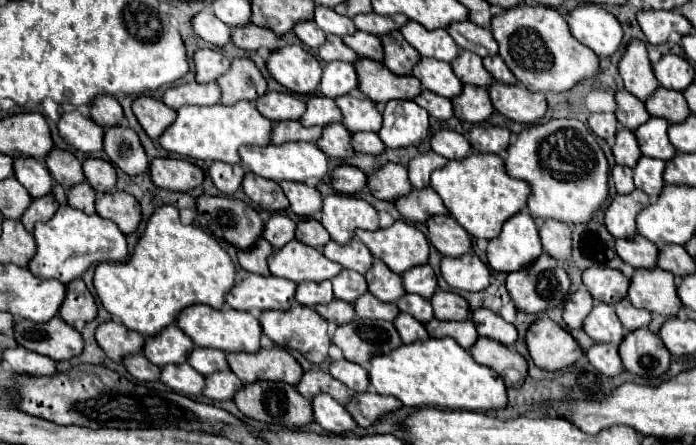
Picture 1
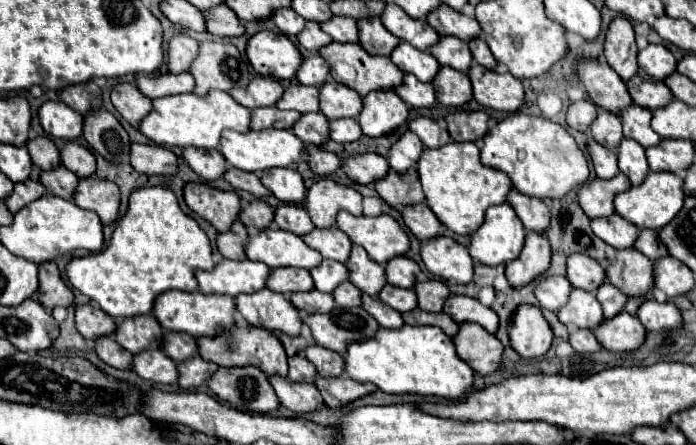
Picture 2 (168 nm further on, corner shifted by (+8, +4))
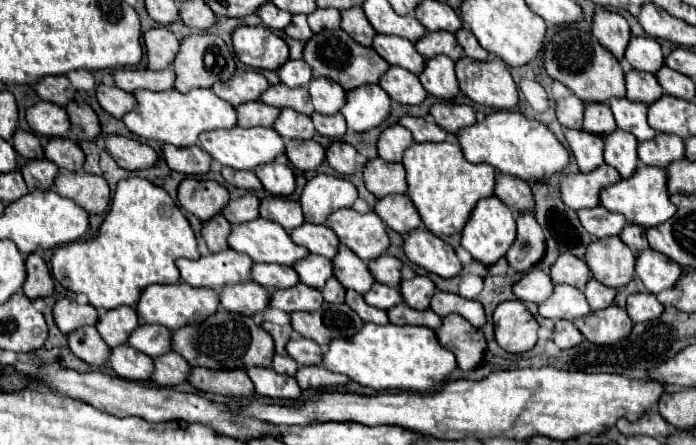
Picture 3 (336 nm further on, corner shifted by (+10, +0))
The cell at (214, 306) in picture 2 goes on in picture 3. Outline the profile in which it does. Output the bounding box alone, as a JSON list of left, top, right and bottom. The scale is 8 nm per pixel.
[137,282,219,330]

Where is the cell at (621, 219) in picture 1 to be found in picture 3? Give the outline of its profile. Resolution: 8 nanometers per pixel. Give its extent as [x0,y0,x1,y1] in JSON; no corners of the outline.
[561,166,621,210]

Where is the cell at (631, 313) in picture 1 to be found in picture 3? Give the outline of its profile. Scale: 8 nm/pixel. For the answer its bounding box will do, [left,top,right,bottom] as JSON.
[583,278,615,310]

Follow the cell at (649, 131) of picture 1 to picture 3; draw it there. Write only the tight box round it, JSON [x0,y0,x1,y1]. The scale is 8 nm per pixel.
[609,98,657,142]

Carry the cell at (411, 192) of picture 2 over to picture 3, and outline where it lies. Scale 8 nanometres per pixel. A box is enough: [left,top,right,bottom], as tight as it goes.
[363,158,407,198]

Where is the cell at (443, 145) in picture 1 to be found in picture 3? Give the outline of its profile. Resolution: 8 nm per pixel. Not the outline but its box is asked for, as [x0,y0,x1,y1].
[399,116,447,142]

